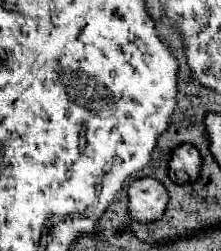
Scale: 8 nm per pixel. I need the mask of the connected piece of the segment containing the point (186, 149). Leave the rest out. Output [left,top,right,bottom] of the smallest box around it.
[168,144,200,184]

